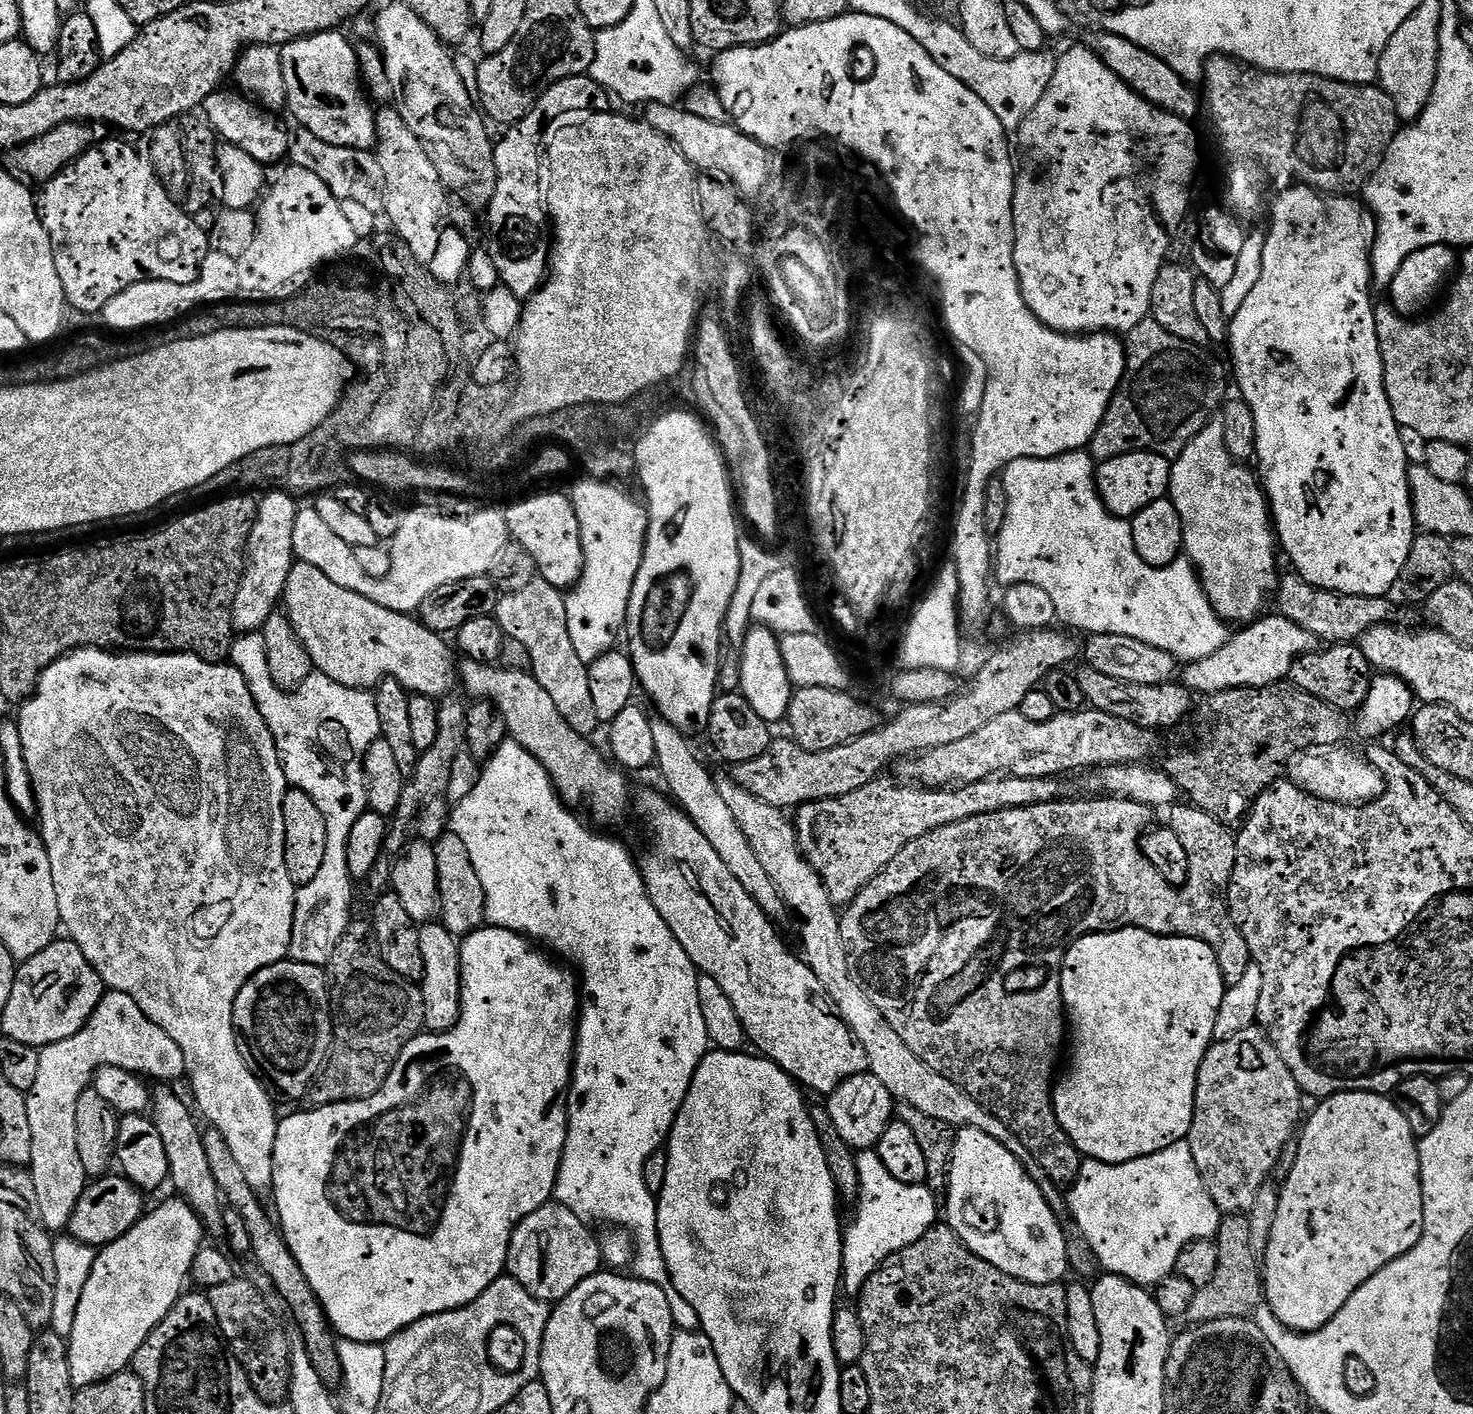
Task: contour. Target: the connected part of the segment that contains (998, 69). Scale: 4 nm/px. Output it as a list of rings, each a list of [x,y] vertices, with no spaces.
[[[1024,50],[1019,56],[1007,60],[1008,74],[1003,74],[1003,61],[998,58],[987,58],[988,64],[992,64],[992,72],[988,72],[988,68],[984,68],[984,72],[980,72],[980,76],[976,76],[976,80],[972,80],[972,76],[968,76],[968,81],[964,85],[970,90],[974,90],[974,94],[978,94],[978,98],[982,98],[982,102],[986,102],[986,106],[990,106],[990,110],[994,110],[994,114],[998,114],[998,122],[1002,122],[1005,130],[1016,130],[1030,114],[1030,110],[1034,110],[1034,106],[1038,106],[1038,102],[1042,102],[1042,94],[1046,94],[1046,90],[1050,86],[1050,78],[1054,78],[1057,59],[1055,51],[1052,53]]]

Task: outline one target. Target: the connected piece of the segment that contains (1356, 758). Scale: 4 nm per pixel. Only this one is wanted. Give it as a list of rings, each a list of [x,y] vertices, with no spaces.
[[[1315,746],[1301,752],[1290,764],[1292,783],[1320,800],[1330,800],[1335,804],[1371,804],[1384,793],[1384,773],[1372,765],[1363,751],[1355,752],[1346,747]]]

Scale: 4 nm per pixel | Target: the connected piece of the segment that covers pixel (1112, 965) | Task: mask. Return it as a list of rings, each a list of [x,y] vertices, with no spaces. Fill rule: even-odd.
[[[1122,927],[1113,931],[1089,932],[1080,934],[1073,939],[1068,952],[1064,955],[1064,963],[1060,969],[1060,994],[1064,1000],[1064,1010],[1067,1023],[1070,1025],[1070,1048],[1072,1058],[1070,1070],[1064,1077],[1059,1077],[1058,1083],[1052,1090],[1052,1105],[1056,1111],[1062,1130],[1071,1138],[1073,1146],[1080,1151],[1081,1157],[1094,1160],[1100,1164],[1125,1164],[1140,1157],[1148,1157],[1158,1150],[1187,1139],[1190,1126],[1193,1124],[1194,1098],[1196,1097],[1198,1070],[1202,1058],[1211,1048],[1214,1037],[1214,1018],[1218,1014],[1218,1006],[1222,1006],[1225,976],[1216,976],[1212,972],[1212,964],[1208,964],[1208,976],[1200,976],[1204,972],[1204,960],[1184,960],[1192,948],[1188,944],[1180,944],[1182,937],[1156,936],[1154,933],[1136,927]]]

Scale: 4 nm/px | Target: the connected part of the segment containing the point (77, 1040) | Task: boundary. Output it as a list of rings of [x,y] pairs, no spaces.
[[[105,991],[94,1014],[70,1038],[47,1044],[38,1058],[38,1078],[26,1096],[28,1125],[32,1135],[32,1159],[30,1171],[34,1182],[34,1194],[38,1194],[38,1220],[52,1231],[65,1231],[82,1198],[90,1178],[84,1172],[82,1158],[78,1158],[74,1114],[78,1110],[78,1098],[93,1083],[93,1076],[102,1067],[122,1067],[137,1074],[145,1074],[152,1067],[178,1060],[175,1042],[146,1014],[129,1000],[126,994]]]

